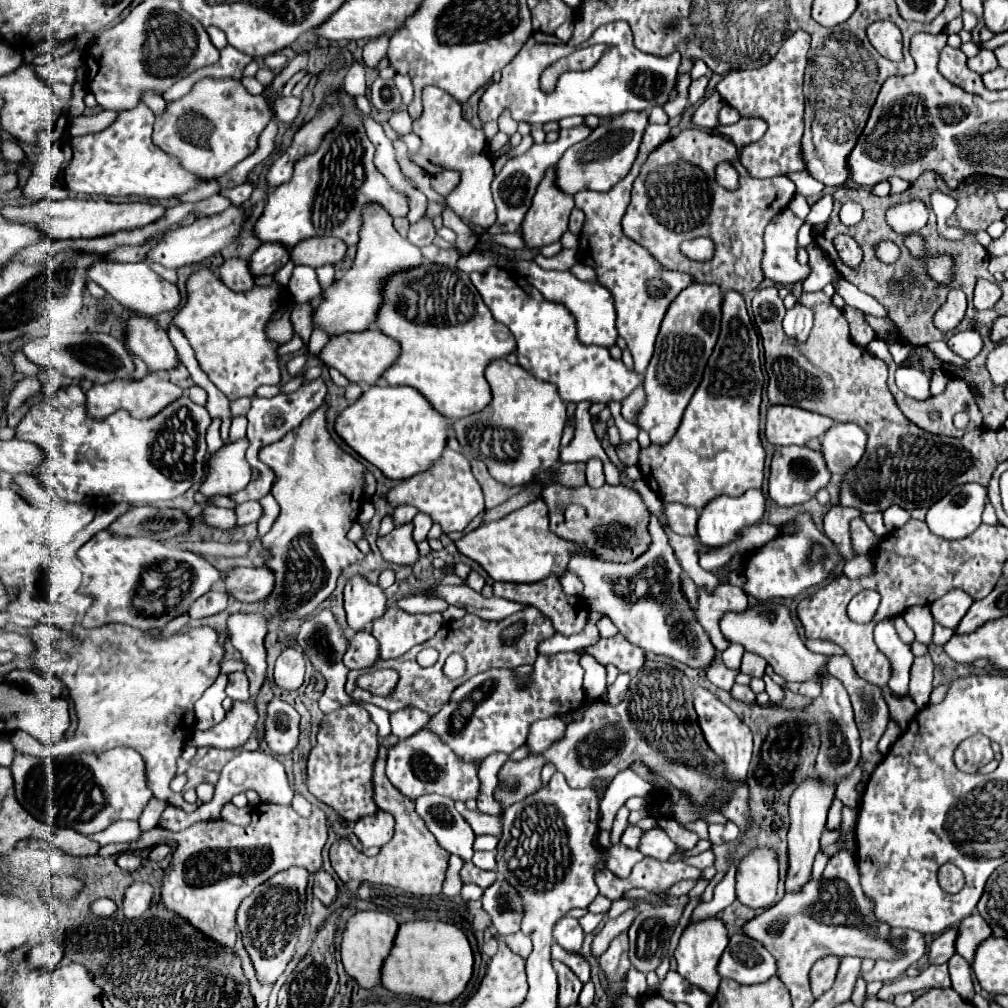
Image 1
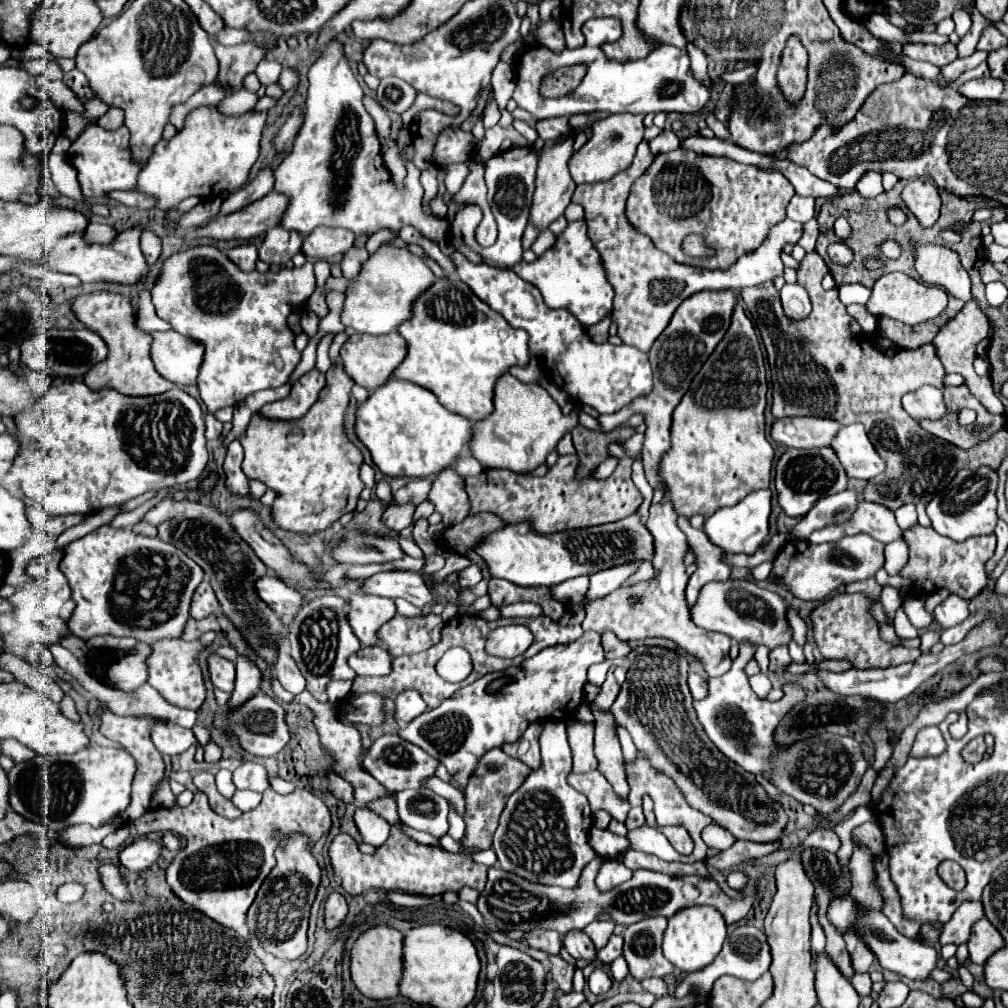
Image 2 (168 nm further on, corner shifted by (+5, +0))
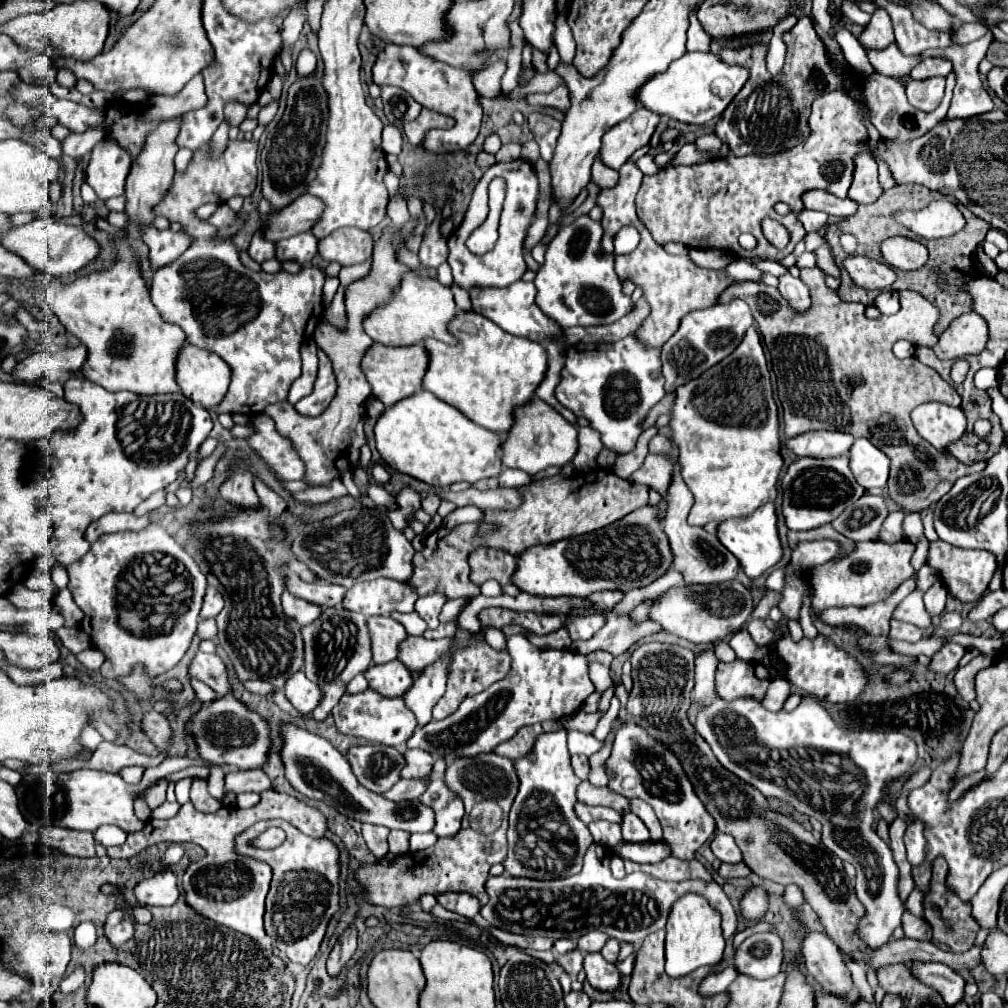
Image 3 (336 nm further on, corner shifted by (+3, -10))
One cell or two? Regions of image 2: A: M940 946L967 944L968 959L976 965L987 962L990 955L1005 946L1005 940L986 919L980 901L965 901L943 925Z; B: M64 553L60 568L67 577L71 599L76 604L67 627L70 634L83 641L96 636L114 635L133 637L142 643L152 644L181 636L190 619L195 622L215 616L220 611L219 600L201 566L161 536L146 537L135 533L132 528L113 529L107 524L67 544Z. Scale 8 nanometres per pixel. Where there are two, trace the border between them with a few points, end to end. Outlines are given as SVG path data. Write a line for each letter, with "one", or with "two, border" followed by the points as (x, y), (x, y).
A: two, border (984, 916), (970, 928), (966, 943)
B: two, border (205, 576), (191, 597), (189, 603), (190, 618)

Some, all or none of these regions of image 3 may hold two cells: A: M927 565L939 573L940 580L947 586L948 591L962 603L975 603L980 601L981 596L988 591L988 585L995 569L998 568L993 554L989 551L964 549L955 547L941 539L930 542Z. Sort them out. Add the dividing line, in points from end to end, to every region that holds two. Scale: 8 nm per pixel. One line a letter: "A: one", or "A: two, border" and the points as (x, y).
A: one

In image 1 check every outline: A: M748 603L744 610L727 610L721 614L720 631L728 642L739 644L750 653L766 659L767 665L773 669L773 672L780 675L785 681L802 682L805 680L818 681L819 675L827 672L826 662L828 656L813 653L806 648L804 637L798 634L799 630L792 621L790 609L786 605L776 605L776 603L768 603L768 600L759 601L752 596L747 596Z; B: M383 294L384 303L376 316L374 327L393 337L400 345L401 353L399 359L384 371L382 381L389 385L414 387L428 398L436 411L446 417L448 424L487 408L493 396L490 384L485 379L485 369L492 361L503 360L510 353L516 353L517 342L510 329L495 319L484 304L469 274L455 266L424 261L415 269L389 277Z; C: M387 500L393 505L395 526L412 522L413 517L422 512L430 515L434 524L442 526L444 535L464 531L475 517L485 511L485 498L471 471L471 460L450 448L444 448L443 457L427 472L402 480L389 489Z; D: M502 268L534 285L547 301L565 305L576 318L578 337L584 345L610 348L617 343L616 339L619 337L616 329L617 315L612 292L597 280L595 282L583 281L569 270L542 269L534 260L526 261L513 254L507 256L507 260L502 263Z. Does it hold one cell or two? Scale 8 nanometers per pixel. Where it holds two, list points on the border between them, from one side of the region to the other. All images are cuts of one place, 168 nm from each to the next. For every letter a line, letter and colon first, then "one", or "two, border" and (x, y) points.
A: one
B: one
C: two, border (393, 508), (402, 504), (410, 504), (419, 511)
D: one

